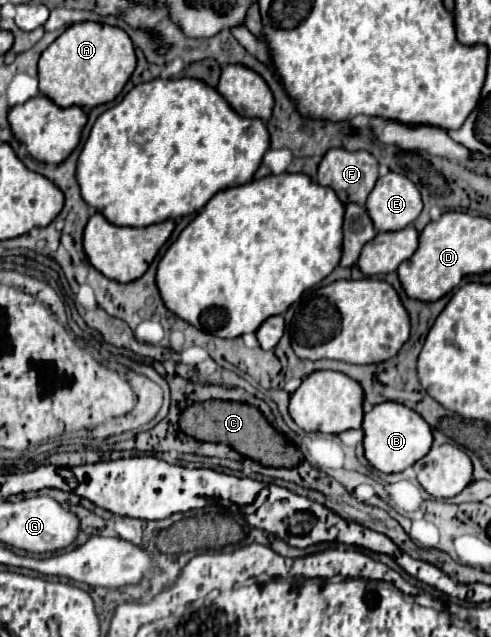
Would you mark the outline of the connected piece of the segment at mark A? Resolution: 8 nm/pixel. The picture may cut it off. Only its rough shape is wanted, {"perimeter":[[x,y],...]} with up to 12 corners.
{"perimeter":[[72,24],[40,56],[60,108],[112,102],[136,68],[130,36]]}

